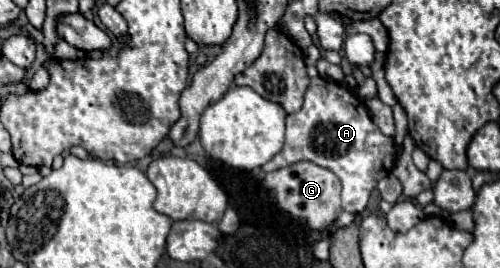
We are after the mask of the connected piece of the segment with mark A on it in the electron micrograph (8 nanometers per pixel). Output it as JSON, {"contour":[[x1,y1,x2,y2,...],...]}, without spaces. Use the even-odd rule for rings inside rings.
{"contour":[[314,77,306,89,302,109,286,117,286,141,282,151,260,169,270,173,298,161,314,161,316,165,330,169,342,181,342,209,348,213,362,213,370,193,376,189,378,181,388,175,396,161,396,143,372,123,366,105,352,95,348,87],[318,129,324,129,326,135,322,147,314,147,314,135]]}

